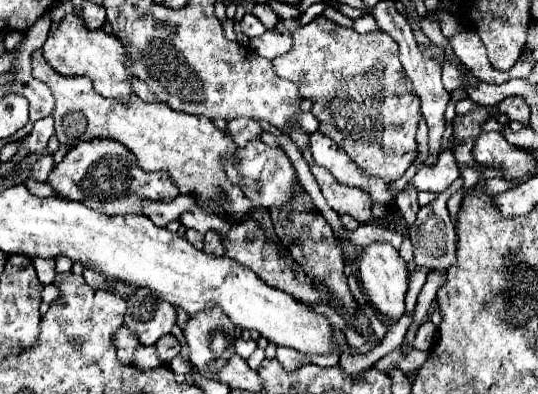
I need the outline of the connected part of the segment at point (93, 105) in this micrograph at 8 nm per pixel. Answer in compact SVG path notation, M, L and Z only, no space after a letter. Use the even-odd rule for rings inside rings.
M36 50L32 56L32 74L42 80L54 100L54 120L56 120L56 136L62 146L72 148L80 140L92 140L92 138L112 138L120 144L124 144L130 152L134 152L138 166L146 172L154 170L166 170L174 182L178 182L180 192L194 192L202 202L214 200L226 212L240 222L242 216L254 206L242 190L226 178L224 166L220 162L220 156L226 152L234 152L236 144L232 138L218 130L206 116L190 116L184 112L174 112L162 102L144 102L138 96L130 96L126 104L122 100L110 100L98 96L94 92L94 86L86 78L76 76L58 76L50 64L46 64L42 50ZM224 192L226 196L222 196Z

